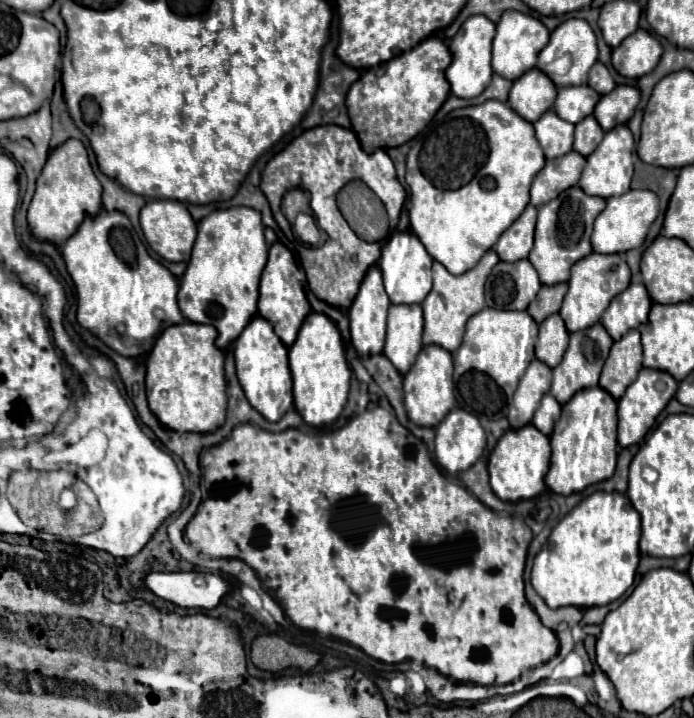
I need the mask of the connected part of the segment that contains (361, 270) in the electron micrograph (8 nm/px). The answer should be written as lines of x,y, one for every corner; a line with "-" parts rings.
330,124
330,126
316,126
312,130
306,130
300,134
292,144
288,144
280,154
276,154
262,172
260,190
268,198
274,220
280,224
280,202
284,192
292,188
308,190
312,194
312,210
316,214
318,226
328,234
328,240
318,246
296,246
298,260
306,272
308,286
314,292
316,298
324,300
330,306
338,306
340,310
348,310
358,294
360,282
370,266
374,266
380,258
380,244
364,242
360,240
348,226
348,222
342,218
340,210
336,208
336,194
338,190
350,182
350,180
364,180
374,190
374,194
382,196
382,202
388,210
388,216
392,220
398,220
402,204
406,200
406,190
396,178
396,170
392,160
384,150
374,150
372,154
366,154
360,148
360,142
356,134
348,128

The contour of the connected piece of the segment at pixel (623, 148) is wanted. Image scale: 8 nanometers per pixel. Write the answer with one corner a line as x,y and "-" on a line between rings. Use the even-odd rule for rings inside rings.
616,126
614,130
604,134
604,140
598,144
598,148
586,158
588,164
580,176
580,188
590,194
590,196
600,196
600,198
612,198
614,194
624,194
626,190
630,190
630,180
632,180
632,172
634,172
634,164
632,164
632,146
634,146
634,138
632,132
628,130
628,126

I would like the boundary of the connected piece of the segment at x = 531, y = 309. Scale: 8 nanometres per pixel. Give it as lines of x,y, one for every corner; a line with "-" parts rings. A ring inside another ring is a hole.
554,284
554,286
542,286
538,292
538,298
528,306
528,314
534,318
534,322
546,320
550,314
556,314
562,306
562,298
566,294
566,284

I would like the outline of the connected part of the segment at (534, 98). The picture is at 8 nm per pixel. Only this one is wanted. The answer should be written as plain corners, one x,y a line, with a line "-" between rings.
532,68
514,80
508,104
524,120
536,122
546,110
554,106
554,98
556,86
538,68

